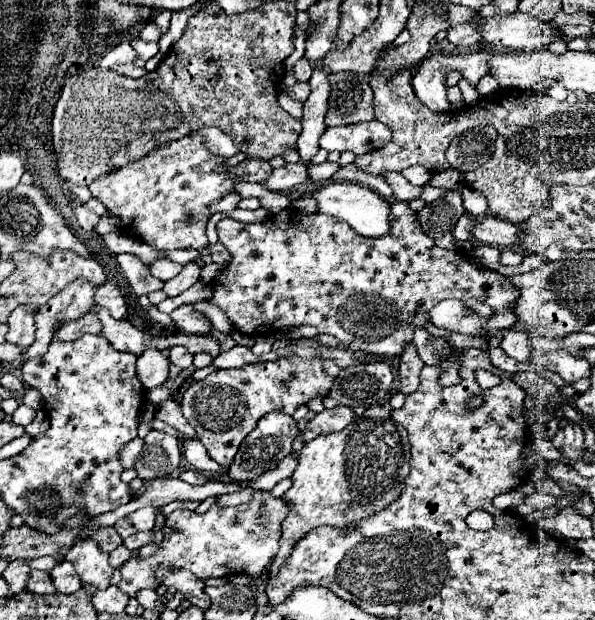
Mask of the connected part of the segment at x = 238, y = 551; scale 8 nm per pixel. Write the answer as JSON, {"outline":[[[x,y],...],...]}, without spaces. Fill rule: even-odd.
{"outline":[[[252,492],[252,498],[240,506],[210,506],[208,512],[198,514],[190,510],[176,510],[166,516],[166,526],[172,528],[170,536],[160,542],[160,548],[148,556],[132,556],[122,568],[122,580],[118,588],[130,598],[144,588],[156,590],[160,580],[156,578],[156,568],[164,566],[168,570],[190,570],[198,578],[228,578],[236,574],[246,574],[258,578],[262,570],[278,552],[280,524],[288,516],[288,500],[276,498],[270,492]]]}

